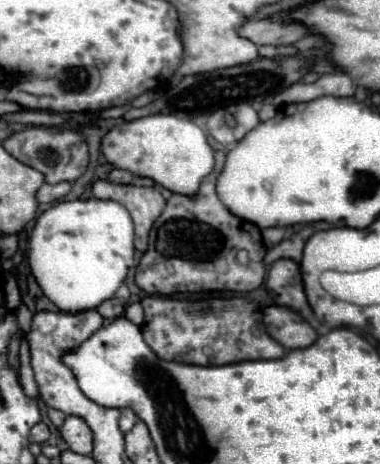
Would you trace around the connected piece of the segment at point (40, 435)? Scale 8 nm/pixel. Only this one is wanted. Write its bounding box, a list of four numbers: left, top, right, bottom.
[29,423,49,443]

